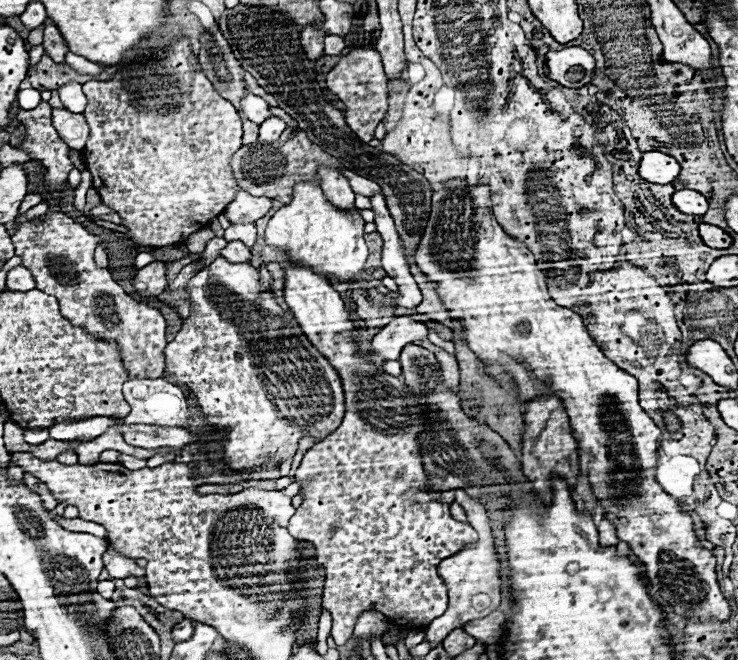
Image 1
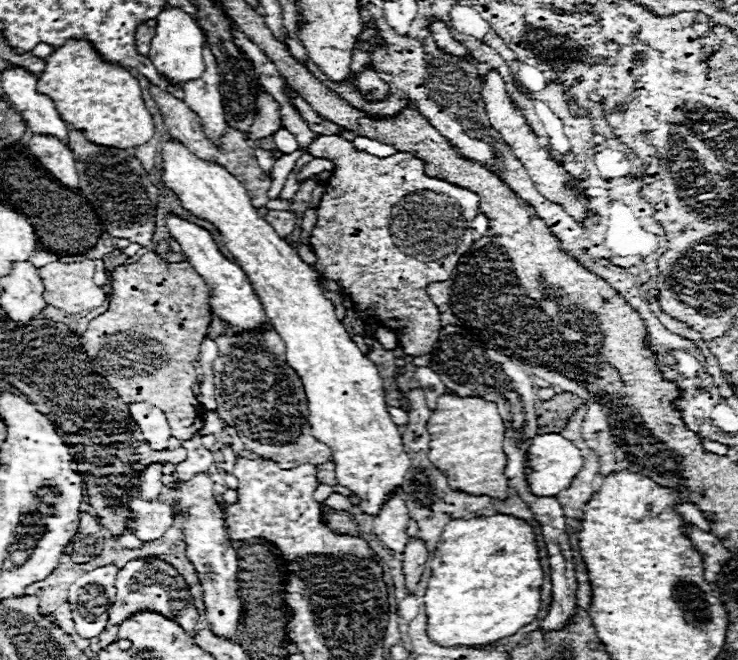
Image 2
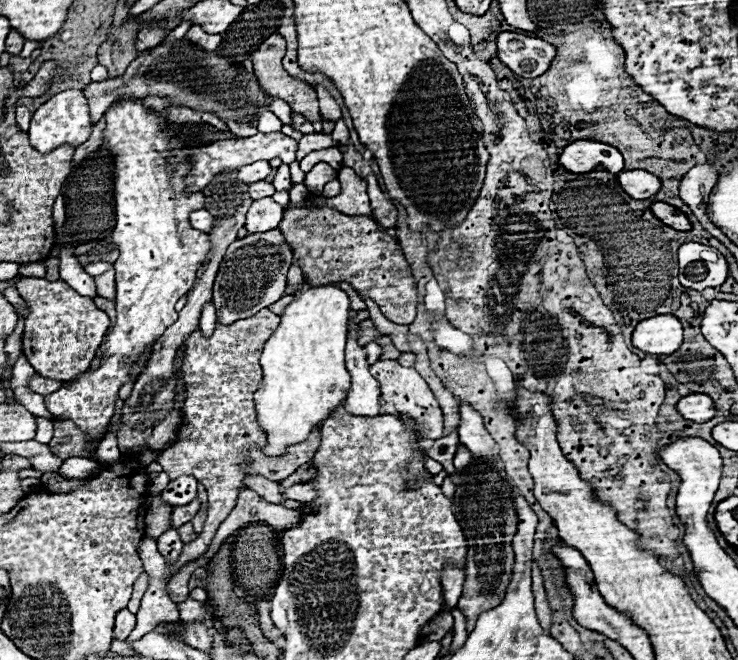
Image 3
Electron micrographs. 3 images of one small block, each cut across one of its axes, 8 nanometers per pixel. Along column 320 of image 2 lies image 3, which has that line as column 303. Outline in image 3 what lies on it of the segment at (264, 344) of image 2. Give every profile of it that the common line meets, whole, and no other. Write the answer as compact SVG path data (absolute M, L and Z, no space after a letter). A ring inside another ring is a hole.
M262 308L250 318L236 320L234 324L216 324L216 330L210 338L204 338L200 330L192 332L186 340L186 352L184 352L184 366L182 376L186 382L186 400L184 400L184 424L178 434L178 442L174 442L170 448L166 448L160 454L160 464L168 472L170 480L174 476L182 476L182 472L190 472L198 482L202 482L208 490L208 518L204 524L204 532L190 544L184 546L182 556L172 566L166 566L166 560L160 556L160 552L154 548L152 538L144 538L140 544L140 556L144 562L144 570L150 574L150 586L148 592L142 598L140 610L136 612L138 622L132 630L130 638L126 638L126 644L132 640L138 640L138 636L144 636L146 632L152 632L156 624L160 622L178 622L178 606L170 600L166 592L168 580L164 580L166 574L174 576L186 562L202 556L220 522L230 514L230 510L236 504L238 488L242 488L244 474L262 474L268 480L280 482L288 478L298 466L308 462L316 448L320 446L320 426L310 434L310 438L302 444L294 444L288 448L286 456L270 458L260 448L264 446L264 432L260 430L256 422L256 408L254 408L254 392L260 384L260 354L264 348L266 338L272 336L272 332L278 328L280 316L270 312L268 308ZM244 458L252 458L252 464L248 470L242 470L240 464Z

